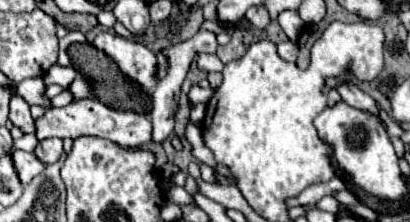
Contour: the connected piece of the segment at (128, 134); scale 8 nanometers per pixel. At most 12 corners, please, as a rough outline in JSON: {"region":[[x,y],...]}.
{"region":[[97,98],[49,108],[35,136],[99,136],[123,148],[151,140],[151,120]]}

